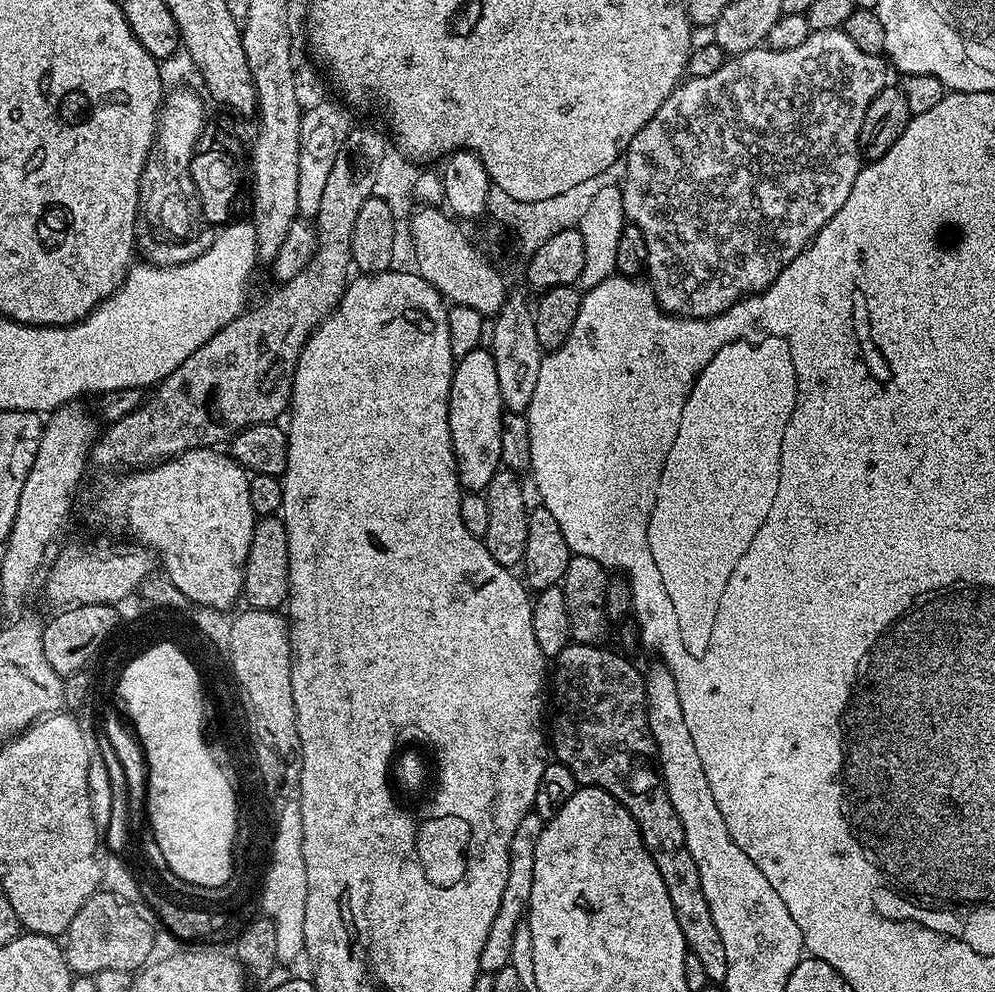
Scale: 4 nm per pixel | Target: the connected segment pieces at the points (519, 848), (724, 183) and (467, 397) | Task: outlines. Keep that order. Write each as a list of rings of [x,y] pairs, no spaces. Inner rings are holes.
[[[530,810],[518,822],[514,830],[514,838],[510,842],[512,863],[508,866],[506,890],[502,890],[502,902],[498,914],[494,914],[494,926],[490,926],[490,934],[486,934],[486,944],[482,946],[480,971],[484,974],[494,974],[508,964],[510,945],[514,942],[514,930],[522,923],[526,916],[530,886],[534,886],[534,846],[540,837],[542,821],[536,811]]]
[[[835,28],[834,30],[818,30],[817,32],[809,31],[806,42],[802,42],[802,46],[794,46],[794,50],[778,50],[775,52],[773,48],[761,46],[749,52],[743,52],[741,56],[725,59],[724,65],[718,70],[714,70],[714,74],[685,79],[679,88],[672,91],[670,98],[666,98],[666,102],[662,102],[658,114],[654,114],[654,118],[650,118],[650,122],[646,122],[646,126],[642,126],[642,130],[638,130],[638,134],[630,142],[627,153],[622,160],[622,168],[624,164],[624,182],[622,181],[621,198],[624,203],[624,215],[631,224],[638,226],[642,230],[643,236],[646,237],[646,250],[648,251],[646,280],[647,283],[651,284],[652,292],[656,296],[656,301],[660,303],[661,310],[671,312],[673,316],[689,316],[695,320],[705,320],[707,316],[717,316],[725,312],[730,306],[737,304],[744,297],[755,296],[763,292],[764,289],[771,286],[774,278],[778,278],[778,274],[787,264],[794,262],[794,258],[798,258],[798,254],[802,254],[802,250],[811,244],[812,239],[818,234],[818,230],[822,230],[822,226],[826,226],[826,222],[830,222],[830,218],[834,218],[834,214],[838,214],[838,210],[842,210],[842,202],[846,202],[846,198],[850,198],[854,178],[858,178],[862,167],[862,157],[860,155],[862,118],[866,118],[866,106],[870,106],[870,102],[886,86],[884,68],[886,69],[886,64],[880,56],[871,56],[862,50],[858,50],[858,46],[854,46],[854,42],[850,42],[850,38],[846,38],[843,28]]]
[[[487,347],[470,350],[455,361],[448,395],[448,421],[456,455],[456,477],[465,493],[483,493],[501,467],[502,418],[506,409],[498,390],[498,370]]]

